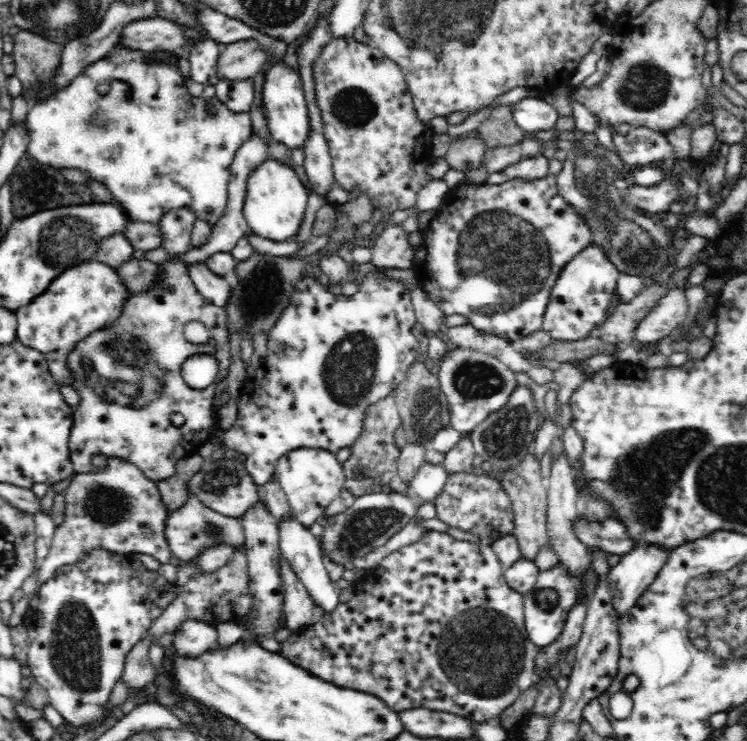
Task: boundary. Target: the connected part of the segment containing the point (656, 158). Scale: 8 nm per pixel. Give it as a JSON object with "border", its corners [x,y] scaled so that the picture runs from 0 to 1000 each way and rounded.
{"border":[[[817,169],[822,196],[827,204],[826,216],[850,227],[876,224],[878,219],[894,216],[902,208],[901,198],[892,184],[881,177],[849,171],[841,182],[830,182],[822,177],[822,173],[825,170]]]}

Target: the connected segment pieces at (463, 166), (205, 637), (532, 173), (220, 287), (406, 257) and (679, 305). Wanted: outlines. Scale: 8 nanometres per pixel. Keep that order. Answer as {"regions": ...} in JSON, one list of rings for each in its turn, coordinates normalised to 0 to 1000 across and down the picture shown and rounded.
{"regions":[[[[622,184],[612,188],[604,188],[600,205],[594,211],[604,228],[610,231],[624,231],[644,225],[643,219],[648,213],[653,198],[641,184],[637,186],[625,186]]],[[[252,837],[233,854],[230,870],[233,877],[238,879],[238,884],[264,888],[288,873],[292,864],[290,853],[290,845],[286,842]]],[[[718,209],[699,215],[692,220],[683,220],[683,224],[669,232],[659,232],[653,236],[651,248],[673,248],[684,242],[699,242],[718,244],[731,240],[735,235],[734,215],[728,209]]],[[[273,352],[256,355],[250,362],[262,391],[278,408],[300,417],[305,410],[308,394],[311,394],[311,387],[303,381],[303,377],[286,370],[286,366],[281,364]]],[[[522,301],[497,335],[497,354],[506,362],[550,362],[556,337],[545,324],[544,312],[537,304]]],[[[900,382],[893,395],[882,402],[881,410],[854,436],[849,444],[849,457],[861,464],[878,463],[913,436],[921,420],[917,393]]]]}

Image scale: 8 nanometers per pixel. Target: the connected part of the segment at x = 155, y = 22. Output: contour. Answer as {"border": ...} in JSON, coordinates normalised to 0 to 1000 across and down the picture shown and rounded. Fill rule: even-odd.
{"border":[[[209,22],[201,23],[201,27],[173,30],[159,51],[159,59],[171,67],[238,72],[238,65],[246,65],[244,59],[252,57],[249,45],[252,38],[246,43],[246,34]]]}

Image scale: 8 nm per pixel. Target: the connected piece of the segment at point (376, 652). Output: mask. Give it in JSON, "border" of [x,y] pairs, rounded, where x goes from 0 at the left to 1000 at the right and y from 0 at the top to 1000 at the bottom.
{"border":[[[573,717],[564,727],[535,740],[530,745],[515,750],[503,764],[489,775],[474,792],[477,802],[466,814],[452,815],[452,821],[442,829],[431,830],[415,848],[408,852],[394,853],[382,865],[376,866],[373,883],[382,885],[394,897],[412,904],[415,910],[435,916],[458,928],[478,931],[479,934],[499,937],[510,942],[527,961],[552,958],[552,955],[572,955],[601,961],[627,969],[637,977],[648,977],[667,968],[680,953],[691,947],[691,942],[718,922],[716,889],[723,874],[718,873],[703,848],[701,804],[687,796],[673,776],[673,764],[669,761],[657,735],[636,734],[624,729],[610,729],[597,718]]]}

